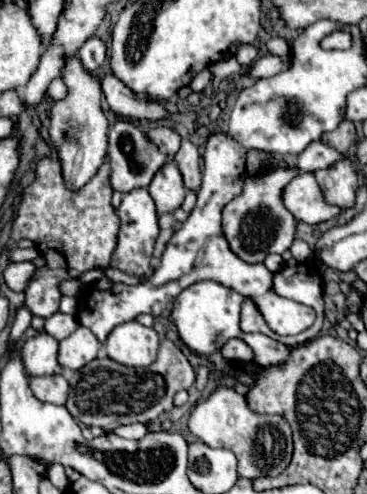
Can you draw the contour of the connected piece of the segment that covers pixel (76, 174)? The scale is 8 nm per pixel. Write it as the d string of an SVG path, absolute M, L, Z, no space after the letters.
M68 59L64 71L62 71L62 79L68 85L70 93L66 99L56 101L50 113L50 137L54 147L58 149L58 159L62 163L62 173L64 173L64 181L70 189L80 189L86 181L90 181L98 167L102 165L104 157L106 157L106 147L108 147L108 119L102 113L100 107L100 99L102 99L102 91L100 91L100 83L94 75L90 75L80 61Z

